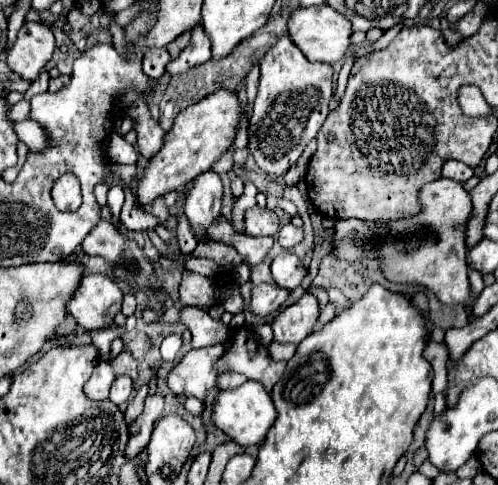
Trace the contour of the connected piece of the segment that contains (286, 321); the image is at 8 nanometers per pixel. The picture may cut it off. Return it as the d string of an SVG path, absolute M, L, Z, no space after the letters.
M303 294L295 304L283 308L277 318L273 320L273 332L277 342L291 342L299 344L305 340L319 320L319 302L313 294Z

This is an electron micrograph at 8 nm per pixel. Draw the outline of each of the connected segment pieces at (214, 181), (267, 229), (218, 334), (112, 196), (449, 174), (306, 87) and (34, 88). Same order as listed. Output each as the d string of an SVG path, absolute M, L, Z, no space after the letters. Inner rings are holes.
M203 172L191 182L185 198L185 214L197 238L205 240L207 226L221 214L221 200L223 182L217 172Z
M255 206L245 216L245 232L249 236L275 236L279 232L279 218L275 212Z
M183 307L179 310L179 318L192 334L193 349L213 346L229 338L229 326L225 326L221 320L213 320L203 308Z
M113 186L107 194L107 206L113 210L115 218L119 218L121 206L123 206L123 188L121 186Z
M449 160L449 162L443 166L443 176L445 176L445 178L459 180L459 182L467 182L467 180L473 176L473 168L471 168L471 166L465 166L463 162Z
M279 40L265 60L259 64L259 92L249 118L249 152L257 166L271 174L283 176L303 154L305 146L317 136L329 114L329 100L333 96L331 66L313 64L305 60L305 54L293 44L293 40Z
M44 67L36 81L34 81L27 92L24 94L24 99L30 100L33 95L44 93L48 90L48 82L50 76L48 70Z

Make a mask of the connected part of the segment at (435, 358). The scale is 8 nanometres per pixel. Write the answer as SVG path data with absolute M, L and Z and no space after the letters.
M429 342L425 348L425 358L433 366L433 394L443 392L447 386L447 360L449 360L449 348L441 342Z

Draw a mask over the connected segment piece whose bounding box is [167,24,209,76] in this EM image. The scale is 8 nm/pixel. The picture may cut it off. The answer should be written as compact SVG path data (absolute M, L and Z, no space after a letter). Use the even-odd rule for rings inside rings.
M201 24L197 28L191 30L193 36L191 36L191 42L189 46L179 54L177 60L173 60L169 66L167 66L167 74L169 76L177 76L177 74L183 74L195 66L201 66L209 60L209 42L205 40L205 34L201 32Z

